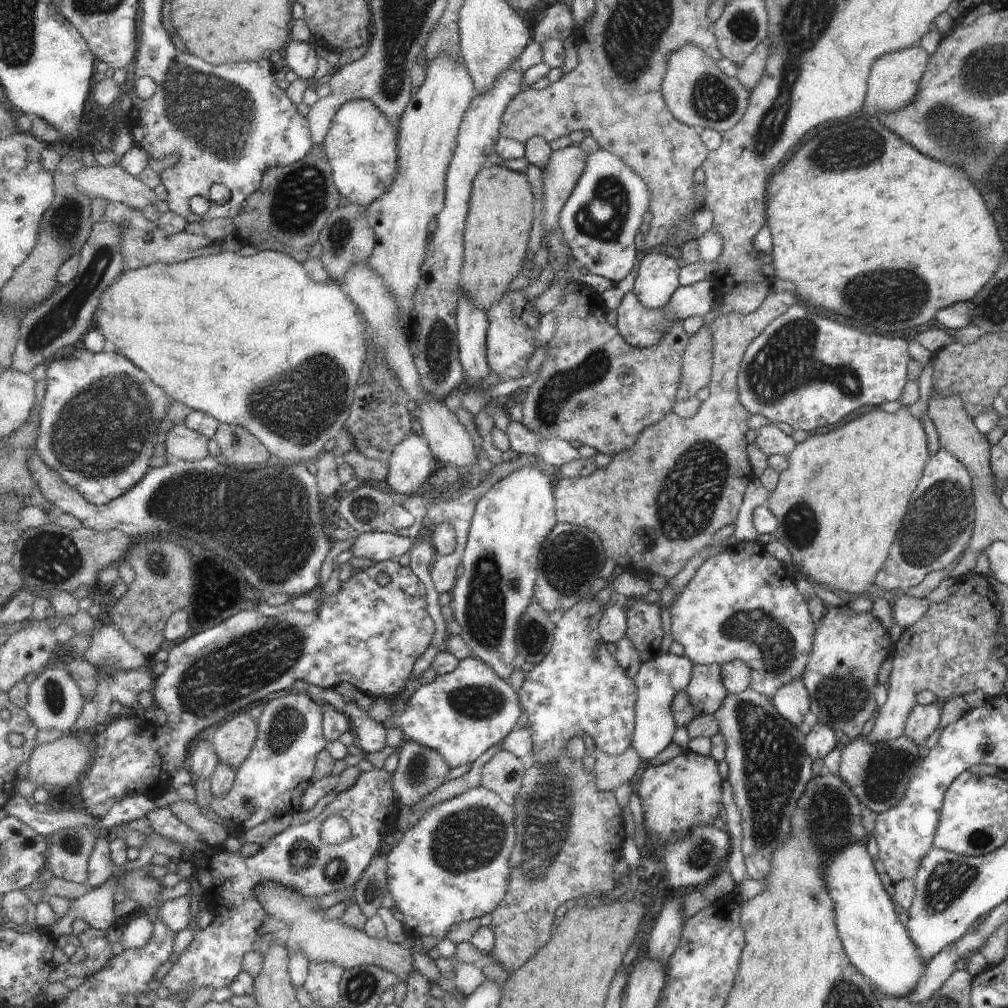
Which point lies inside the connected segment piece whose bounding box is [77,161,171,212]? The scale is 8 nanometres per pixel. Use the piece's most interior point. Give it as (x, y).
(114, 183)

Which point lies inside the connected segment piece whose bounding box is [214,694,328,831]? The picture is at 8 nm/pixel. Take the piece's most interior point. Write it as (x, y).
(279, 772)

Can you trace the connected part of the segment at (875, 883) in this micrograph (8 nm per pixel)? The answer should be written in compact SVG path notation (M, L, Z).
M852 842L846 844L846 848L838 848L838 852L834 852L828 860L824 860L822 878L834 902L834 922L851 963L866 976L876 988L876 992L880 992L884 998L908 998L910 992L916 988L918 980L924 976L927 962L914 946L906 926L898 919L896 904L891 899L889 890L884 888L878 877L871 856L866 850L866 844Z

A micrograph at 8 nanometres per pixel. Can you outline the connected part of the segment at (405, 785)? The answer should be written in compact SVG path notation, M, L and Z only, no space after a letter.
M407 740L400 750L394 790L402 806L414 807L450 780L452 766L442 753L416 740Z

